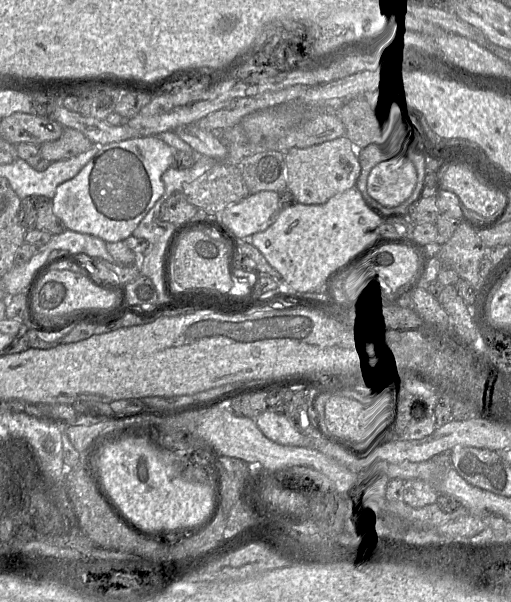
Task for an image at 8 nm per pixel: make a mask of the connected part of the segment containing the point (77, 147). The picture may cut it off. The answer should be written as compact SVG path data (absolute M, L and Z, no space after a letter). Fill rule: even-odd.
M64 128L61 136L39 146L41 156L50 161L59 161L77 156L93 147L93 143L80 131Z

